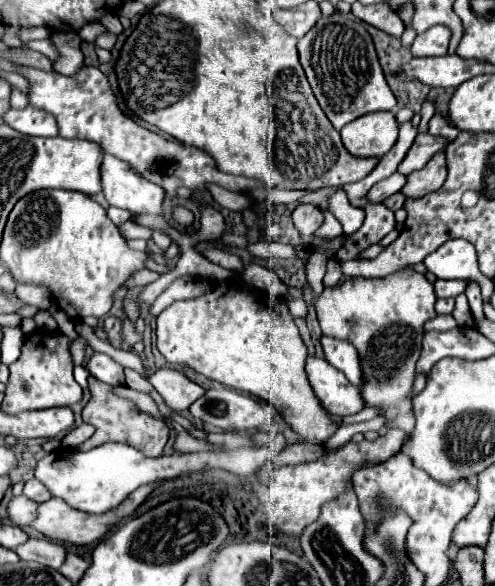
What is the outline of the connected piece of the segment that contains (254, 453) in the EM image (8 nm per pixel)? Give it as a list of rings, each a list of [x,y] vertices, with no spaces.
[[[104,443],[86,453],[60,447],[38,461],[34,477],[42,485],[48,487],[52,497],[64,499],[70,507],[78,511],[100,515],[120,505],[132,491],[136,491],[142,485],[170,479],[186,471],[200,471],[200,469],[210,469],[210,467],[228,469],[236,475],[250,475],[258,471],[262,465],[266,465],[274,455],[278,455],[278,451],[274,451],[272,445],[242,447],[228,453],[206,453],[206,451],[204,453],[174,453],[174,455],[168,455],[168,457],[162,455],[156,459],[146,457],[142,451],[126,443]]]

